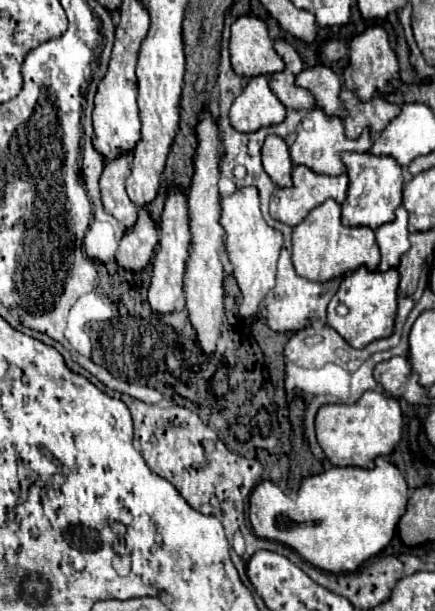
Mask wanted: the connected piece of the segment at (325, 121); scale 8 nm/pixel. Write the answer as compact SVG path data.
M312 108L312 112L308 112L302 122L298 124L298 138L296 142L290 146L290 156L294 164L304 164L308 168L312 168L314 172L320 174L328 174L328 176L338 176L346 172L346 166L340 160L340 154L350 150L350 152L368 152L372 146L370 140L370 130L366 128L360 138L350 140L344 134L344 124L338 116L326 116L326 112L322 108Z

